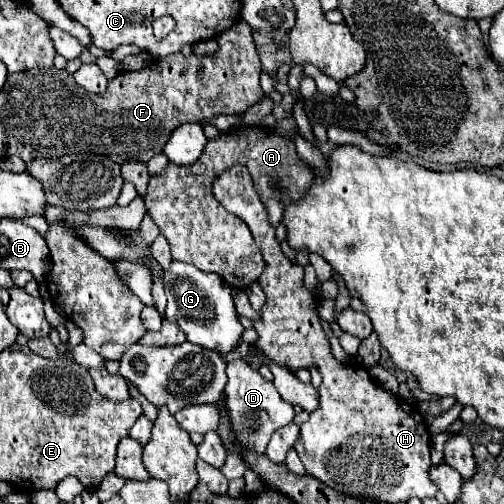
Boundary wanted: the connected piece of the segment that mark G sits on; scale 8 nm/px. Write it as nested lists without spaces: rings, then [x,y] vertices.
[[[172,261],[168,269],[162,269],[162,277],[166,279],[166,295],[168,295],[166,317],[180,325],[188,341],[218,353],[226,353],[236,347],[234,343],[232,345],[222,343],[220,337],[220,331],[242,331],[228,283],[224,283],[218,275],[204,273],[198,267],[182,261]]]

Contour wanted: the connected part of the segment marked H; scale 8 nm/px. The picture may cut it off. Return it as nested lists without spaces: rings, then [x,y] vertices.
[[[234,165],[214,181],[216,199],[234,215],[238,215],[252,231],[256,245],[264,257],[264,271],[258,285],[266,293],[266,303],[260,309],[260,319],[252,325],[258,333],[256,347],[276,365],[296,373],[298,367],[310,369],[316,363],[322,385],[318,389],[320,407],[300,427],[300,437],[294,443],[306,471],[328,487],[352,497],[366,497],[386,503],[408,501],[410,497],[426,499],[438,493],[430,481],[430,433],[422,413],[408,405],[400,395],[384,391],[374,383],[370,373],[360,365],[344,365],[332,355],[326,333],[320,327],[316,299],[304,287],[304,269],[288,261],[276,241],[274,227],[268,223],[266,209],[258,199],[248,169]]]

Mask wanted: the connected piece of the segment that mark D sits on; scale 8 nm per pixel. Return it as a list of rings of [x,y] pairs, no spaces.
[[[238,359],[234,363],[228,363],[226,373],[228,373],[226,411],[228,411],[228,417],[232,421],[234,437],[238,439],[238,443],[240,443],[242,449],[252,449],[252,451],[264,453],[272,431],[276,431],[276,429],[292,423],[292,419],[294,419],[294,407],[290,403],[286,403],[278,395],[276,387],[270,381],[266,381],[256,369],[248,367],[246,361]]]

